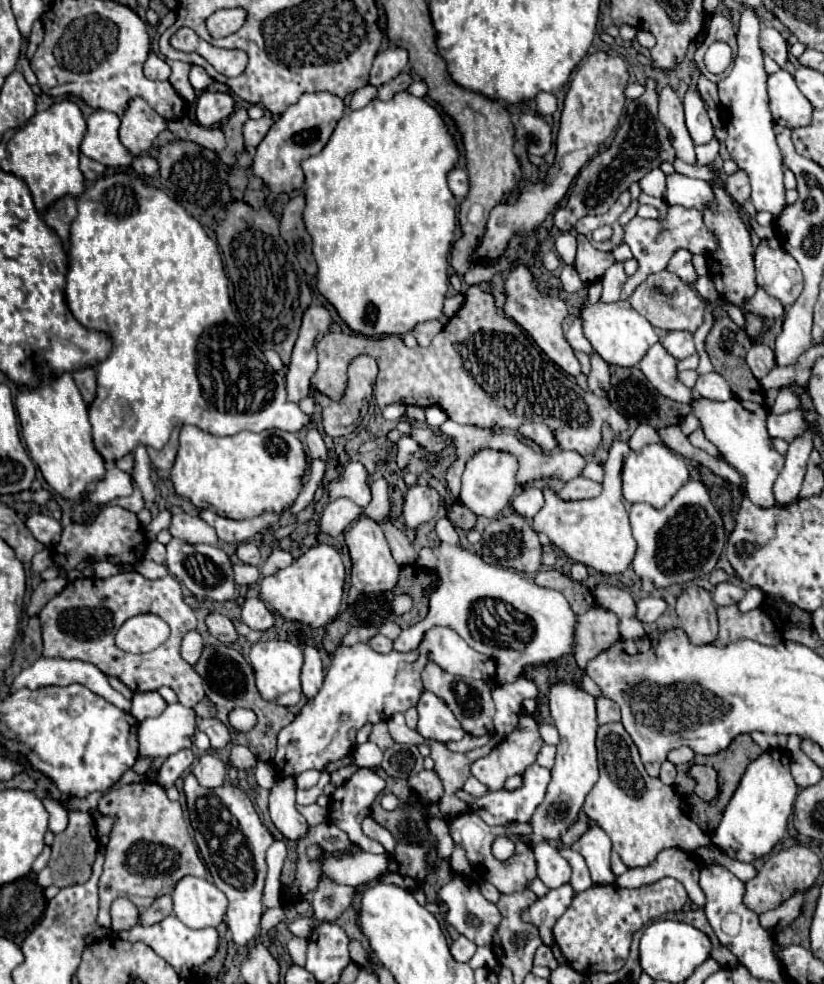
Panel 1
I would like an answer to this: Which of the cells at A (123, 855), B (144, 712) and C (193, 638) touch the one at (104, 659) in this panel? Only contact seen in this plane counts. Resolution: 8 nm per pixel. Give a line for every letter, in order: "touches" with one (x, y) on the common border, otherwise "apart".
A: apart
B: touches (145, 691)
C: touches (180, 648)

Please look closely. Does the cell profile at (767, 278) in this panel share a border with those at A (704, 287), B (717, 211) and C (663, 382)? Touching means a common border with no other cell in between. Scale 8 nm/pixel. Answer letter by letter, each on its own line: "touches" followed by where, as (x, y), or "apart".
A: apart
B: touches (754, 269)
C: apart

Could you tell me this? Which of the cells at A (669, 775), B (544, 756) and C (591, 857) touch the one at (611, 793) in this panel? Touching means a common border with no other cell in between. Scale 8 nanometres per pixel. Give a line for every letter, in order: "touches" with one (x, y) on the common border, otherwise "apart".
A: touches (663, 783)
B: apart
C: touches (605, 834)

